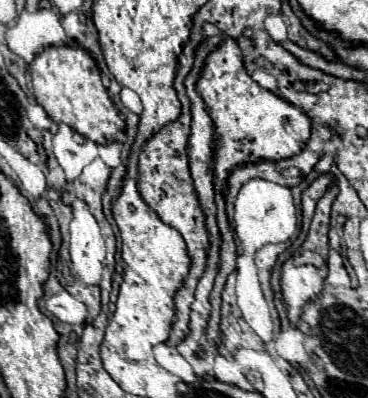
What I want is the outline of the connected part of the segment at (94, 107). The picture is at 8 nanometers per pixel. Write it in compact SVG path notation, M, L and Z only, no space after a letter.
M72 45L48 47L34 57L28 69L32 75L34 97L54 123L66 123L82 137L100 145L118 141L118 133L124 131L126 123L114 109L108 97L108 89L100 81L96 63L86 49Z

